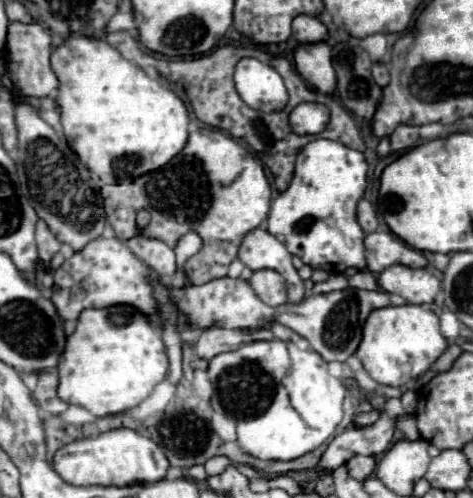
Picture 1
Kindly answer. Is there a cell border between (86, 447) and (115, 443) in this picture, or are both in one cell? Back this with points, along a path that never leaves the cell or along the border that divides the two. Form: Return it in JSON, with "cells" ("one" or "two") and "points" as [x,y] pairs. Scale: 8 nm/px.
{"cells":"one","points":[[100,442]]}

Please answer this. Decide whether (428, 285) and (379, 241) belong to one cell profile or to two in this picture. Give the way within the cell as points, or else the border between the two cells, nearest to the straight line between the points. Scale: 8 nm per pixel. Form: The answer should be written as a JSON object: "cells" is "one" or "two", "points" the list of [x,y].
{"cells":"two","points":[[377,276],[381,274],[381,272],[384,272],[387,268],[389,268],[389,266],[394,265],[405,265],[416,269],[429,267]]}

